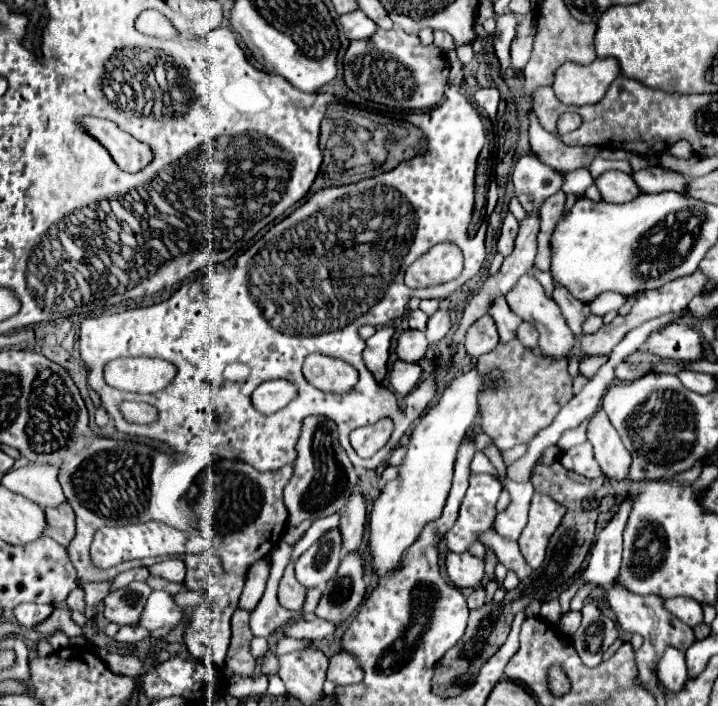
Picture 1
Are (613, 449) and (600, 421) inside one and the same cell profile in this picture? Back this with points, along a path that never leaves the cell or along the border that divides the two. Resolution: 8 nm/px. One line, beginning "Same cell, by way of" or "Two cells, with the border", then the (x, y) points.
Same cell, by way of (610, 435)

